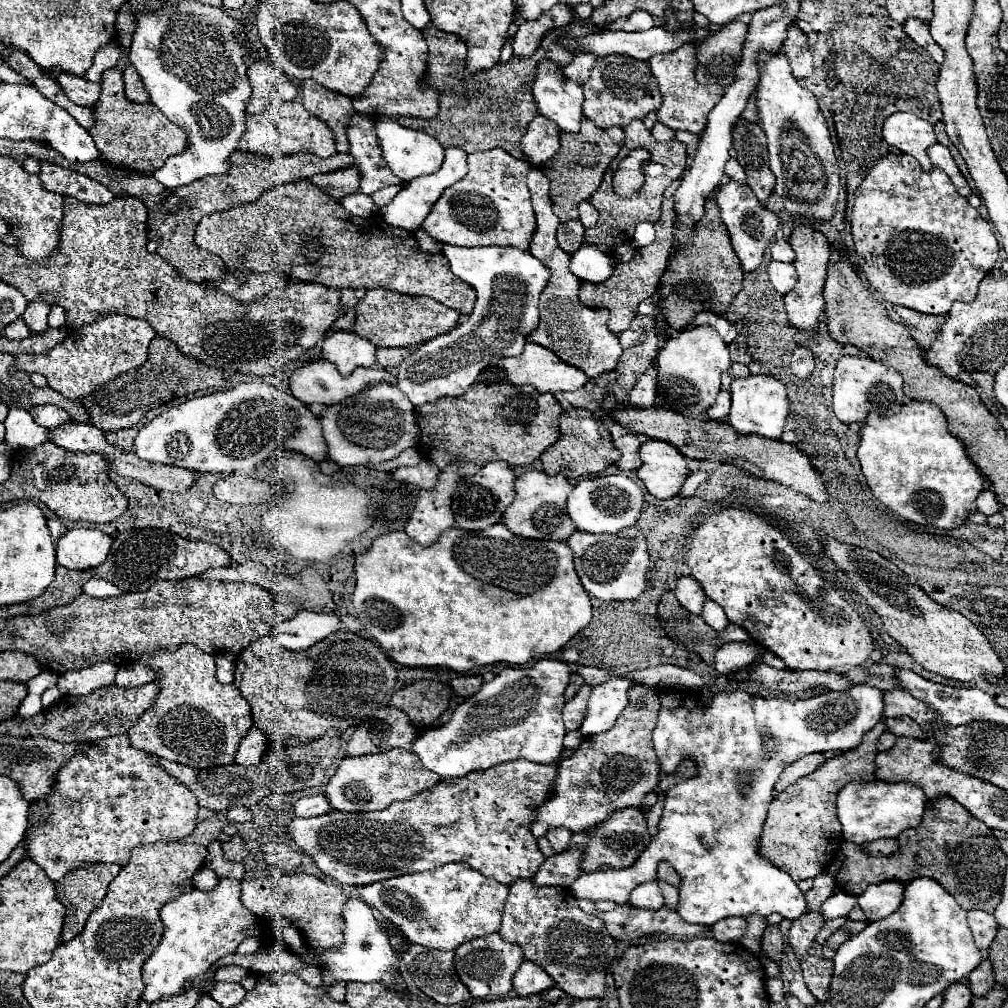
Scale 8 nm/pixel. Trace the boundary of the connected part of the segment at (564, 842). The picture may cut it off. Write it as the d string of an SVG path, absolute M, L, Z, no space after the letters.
M556 827L556 829L550 829L548 833L546 833L546 839L550 841L550 845L554 847L554 851L564 851L566 847L568 847L568 843L570 843L570 835L572 835L572 831L570 829L564 829L564 827Z

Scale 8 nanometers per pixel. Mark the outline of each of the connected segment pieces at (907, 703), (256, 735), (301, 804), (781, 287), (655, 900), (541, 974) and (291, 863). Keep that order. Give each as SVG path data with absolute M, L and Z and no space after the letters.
M904 689L888 691L884 695L884 717L902 717L902 715L914 719L920 727L926 725L934 727L934 719L938 719L934 711L930 711L922 701L908 695Z
M252 727L246 735L246 739L242 739L240 747L238 747L238 753L236 753L236 763L238 765L258 765L264 757L268 749L268 741L266 737L262 735L262 731L258 731L256 727Z
M314 795L314 797L304 797L300 801L296 801L294 805L294 813L298 817L316 817L316 815L326 815L334 811L328 803L328 799L324 795Z
M770 261L768 265L768 275L770 275L770 283L772 287L786 295L788 291L794 289L796 283L796 269L792 263L778 263L778 261Z
M650 881L650 883L642 883L638 885L630 899L628 899L630 905L638 907L638 909L660 909L664 907L664 899L662 899L662 893L660 893L660 887L658 887L658 881Z
M524 961L520 965L520 969L512 977L512 983L514 983L514 991L520 997L542 993L554 985L554 981L548 977L548 973L542 967L534 965L532 961Z
M264 843L266 845L266 859L268 863L272 863L274 867L280 867L280 869L296 869L300 863L302 863L302 853L290 849L288 845L274 845L274 843Z

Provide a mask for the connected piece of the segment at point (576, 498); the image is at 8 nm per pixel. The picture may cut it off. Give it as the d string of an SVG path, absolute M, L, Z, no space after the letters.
M606 475L594 479L580 479L574 483L574 491L568 497L568 515L576 523L576 529L588 533L618 533L638 521L642 513L644 495L638 483L626 475Z

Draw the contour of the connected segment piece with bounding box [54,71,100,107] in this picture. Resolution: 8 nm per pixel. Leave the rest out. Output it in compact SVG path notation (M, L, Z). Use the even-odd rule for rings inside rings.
M64 71L58 73L54 79L62 87L62 91L68 95L68 99L74 101L76 105L94 107L94 103L100 97L100 83L90 83L84 77L76 77L76 75L64 73Z

